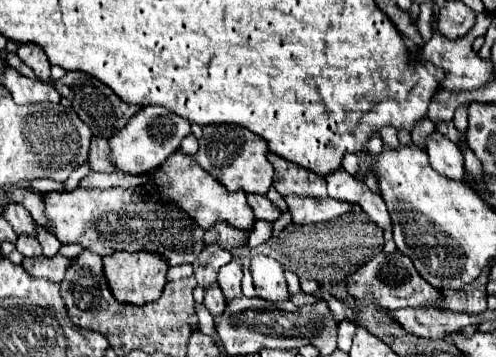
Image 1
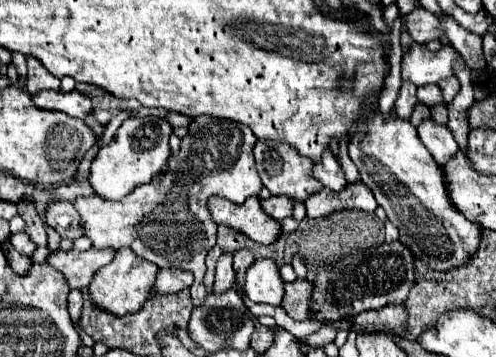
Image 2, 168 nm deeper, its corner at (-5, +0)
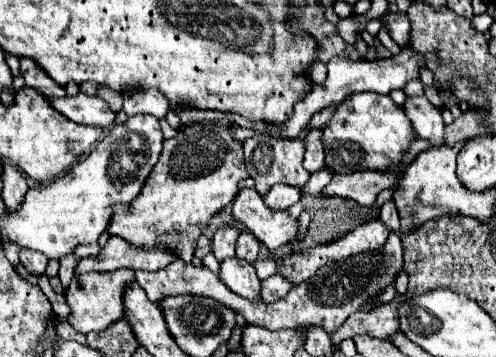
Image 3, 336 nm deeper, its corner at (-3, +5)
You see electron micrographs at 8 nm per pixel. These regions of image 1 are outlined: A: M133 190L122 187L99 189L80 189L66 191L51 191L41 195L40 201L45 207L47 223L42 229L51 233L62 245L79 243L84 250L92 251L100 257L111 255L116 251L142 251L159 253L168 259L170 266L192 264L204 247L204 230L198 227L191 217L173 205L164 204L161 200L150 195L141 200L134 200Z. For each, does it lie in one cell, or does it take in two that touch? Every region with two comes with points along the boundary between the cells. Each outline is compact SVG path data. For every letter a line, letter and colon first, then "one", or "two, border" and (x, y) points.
A: one

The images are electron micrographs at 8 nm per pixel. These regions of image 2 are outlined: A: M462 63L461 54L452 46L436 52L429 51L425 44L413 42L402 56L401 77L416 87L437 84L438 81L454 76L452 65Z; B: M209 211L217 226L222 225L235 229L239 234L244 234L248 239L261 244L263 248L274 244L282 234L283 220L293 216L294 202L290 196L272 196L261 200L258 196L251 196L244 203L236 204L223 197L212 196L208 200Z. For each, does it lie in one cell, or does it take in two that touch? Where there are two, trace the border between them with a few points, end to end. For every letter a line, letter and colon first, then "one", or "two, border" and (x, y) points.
A: one
B: two, border (261, 200), (259, 202), (261, 207), (280, 222)

